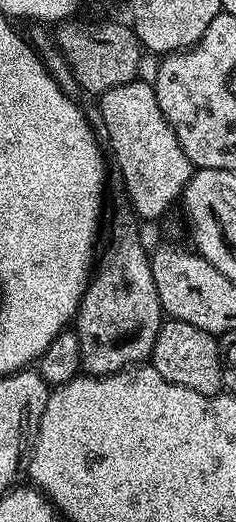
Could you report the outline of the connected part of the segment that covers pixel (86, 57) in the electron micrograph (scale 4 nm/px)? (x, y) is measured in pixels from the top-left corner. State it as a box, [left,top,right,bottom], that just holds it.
[56,20,144,96]

